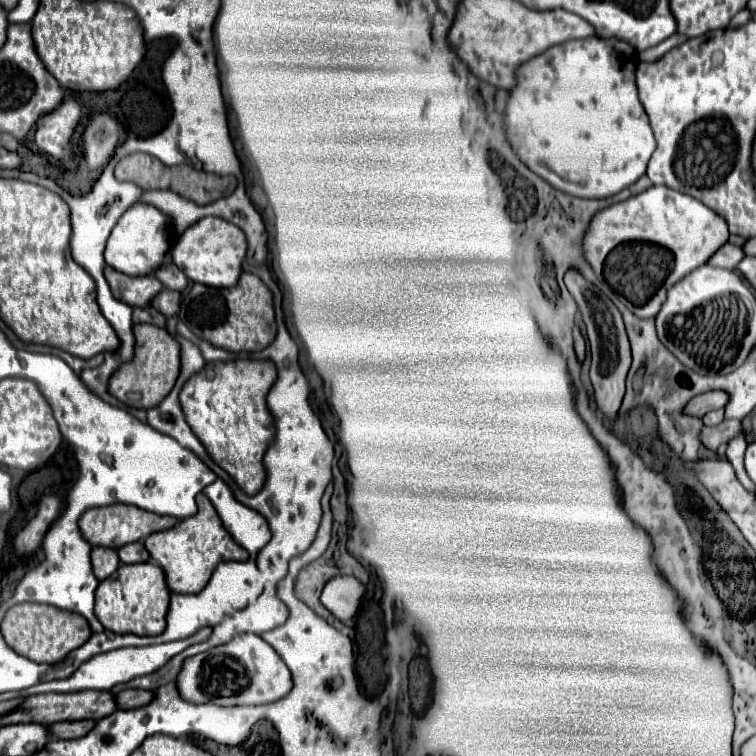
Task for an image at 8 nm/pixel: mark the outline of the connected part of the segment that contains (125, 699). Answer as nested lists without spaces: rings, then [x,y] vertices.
[[[123,690],[117,694],[117,704],[119,708],[137,708],[137,706],[147,706],[153,700],[151,690]]]

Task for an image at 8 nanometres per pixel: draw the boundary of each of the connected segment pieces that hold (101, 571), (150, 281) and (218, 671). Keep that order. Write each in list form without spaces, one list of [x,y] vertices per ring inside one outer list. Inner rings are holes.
[[[95,546],[91,552],[91,560],[93,560],[93,572],[99,580],[105,580],[107,576],[111,576],[121,564],[117,550],[105,548],[105,546]]]
[[[105,268],[105,278],[113,290],[113,296],[127,306],[137,306],[137,308],[149,308],[151,298],[155,298],[161,290],[163,284],[151,274],[151,276],[141,276],[141,278],[129,278],[127,274],[121,274],[113,268]]]
[[[239,634],[223,646],[187,658],[177,676],[177,688],[181,696],[195,704],[269,704],[283,698],[291,690],[291,686],[293,682],[289,668],[285,666],[281,656],[257,634]]]

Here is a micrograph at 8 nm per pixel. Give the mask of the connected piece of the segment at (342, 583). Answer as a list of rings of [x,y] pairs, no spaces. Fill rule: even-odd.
[[[341,574],[337,578],[331,578],[321,594],[321,604],[341,622],[351,620],[361,604],[361,598],[365,596],[367,586],[359,582],[355,576]]]

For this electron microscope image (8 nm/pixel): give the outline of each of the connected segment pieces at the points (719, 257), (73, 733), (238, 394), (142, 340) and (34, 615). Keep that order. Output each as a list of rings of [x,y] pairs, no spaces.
[[[727,242],[727,244],[723,244],[723,246],[713,254],[713,258],[709,260],[709,264],[711,264],[711,266],[719,266],[719,268],[733,268],[733,270],[735,270],[737,264],[739,264],[743,258],[745,258],[745,252],[741,250],[741,246]]]
[[[77,720],[77,722],[59,722],[51,726],[51,734],[57,738],[81,738],[93,730],[95,722],[93,720]]]
[[[231,360],[207,362],[205,368],[191,376],[181,390],[185,418],[211,458],[233,476],[249,496],[263,488],[265,466],[263,454],[275,438],[275,420],[267,408],[267,394],[275,384],[277,368],[269,360]]]
[[[135,324],[135,358],[127,364],[123,364],[109,380],[109,392],[121,400],[127,406],[133,408],[153,408],[157,406],[169,390],[175,386],[175,380],[179,376],[179,342],[175,336],[167,334],[165,328],[153,326],[153,324]]]
[[[17,604],[9,608],[9,612],[5,614],[1,624],[1,634],[17,654],[33,662],[55,664],[61,662],[71,650],[79,648],[89,640],[91,626],[77,612],[63,612],[49,604]]]

